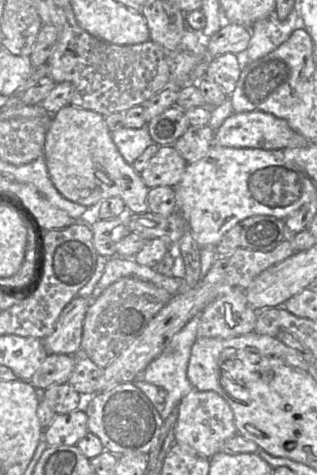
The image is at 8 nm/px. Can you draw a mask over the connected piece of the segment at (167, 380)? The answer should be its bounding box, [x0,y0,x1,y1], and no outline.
[139,315,200,418]

